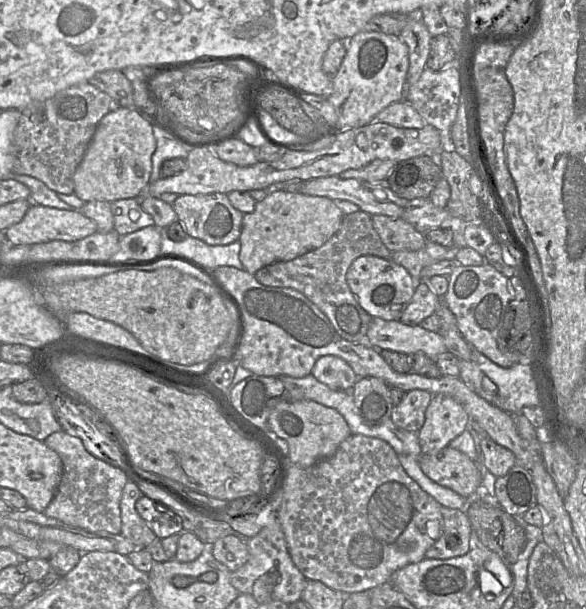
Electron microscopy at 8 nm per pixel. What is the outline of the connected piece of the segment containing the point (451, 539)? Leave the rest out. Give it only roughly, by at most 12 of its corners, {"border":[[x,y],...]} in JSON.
{"border":[[442,506],[444,532],[428,559],[463,556],[473,547],[465,510]]}

